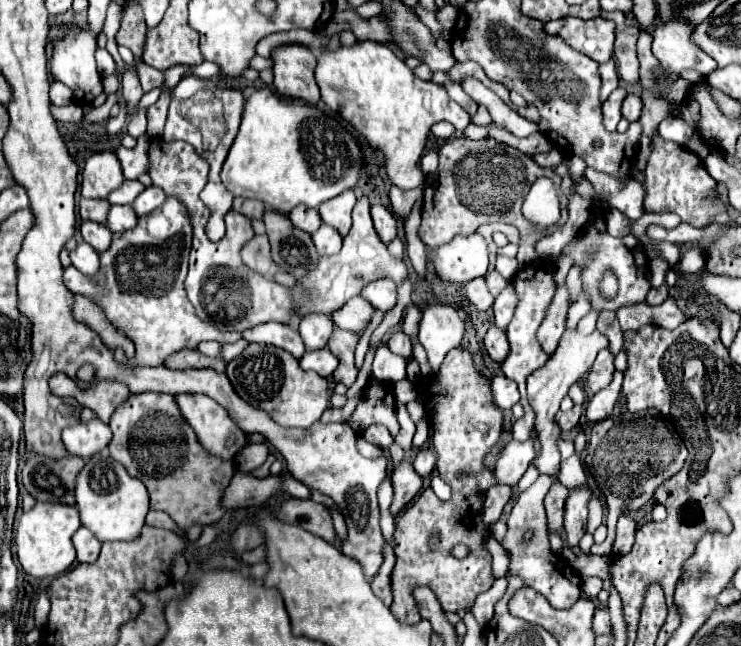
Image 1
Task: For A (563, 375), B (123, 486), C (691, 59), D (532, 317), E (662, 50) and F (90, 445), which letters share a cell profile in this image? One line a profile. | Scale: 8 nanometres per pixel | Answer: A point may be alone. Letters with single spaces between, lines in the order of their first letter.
A
B
C E
D
F

